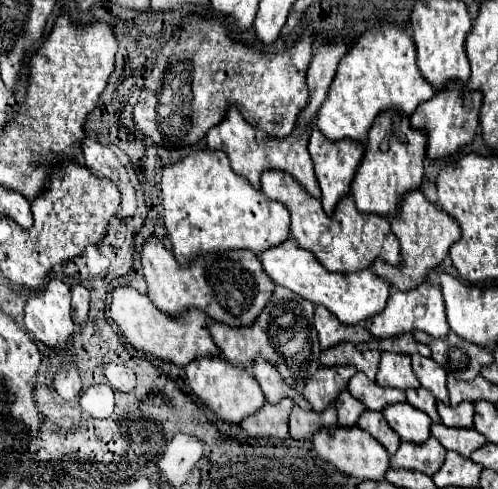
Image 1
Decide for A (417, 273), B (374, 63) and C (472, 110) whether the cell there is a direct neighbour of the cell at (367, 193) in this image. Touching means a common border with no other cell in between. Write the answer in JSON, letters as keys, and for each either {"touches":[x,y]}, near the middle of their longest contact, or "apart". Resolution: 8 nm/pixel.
{"A":{"touches":[400,202]},"B":{"touches":[379,115]},"C":{"touches":[423,131]}}

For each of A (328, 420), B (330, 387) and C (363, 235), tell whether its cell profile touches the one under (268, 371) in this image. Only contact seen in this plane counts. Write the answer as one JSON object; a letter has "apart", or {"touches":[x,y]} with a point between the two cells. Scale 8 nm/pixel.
{"A":{"touches":[302,407]},"B":{"touches":[306,399]},"C":"apart"}

